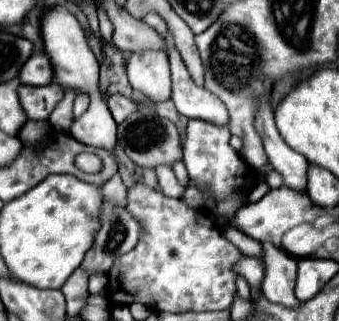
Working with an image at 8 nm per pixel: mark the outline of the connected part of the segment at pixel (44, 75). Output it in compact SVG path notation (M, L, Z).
M32 54L18 72L18 80L28 86L46 86L52 80L52 66L48 56Z

